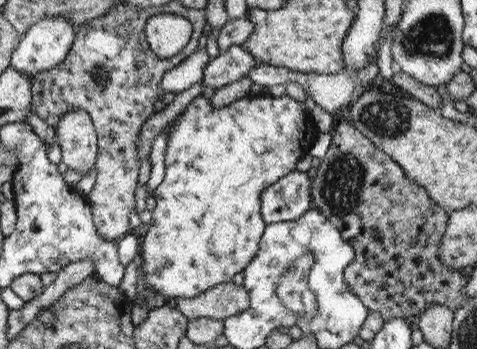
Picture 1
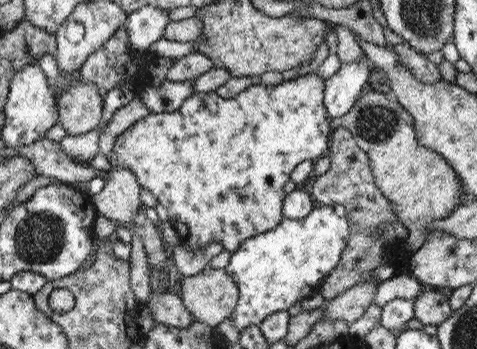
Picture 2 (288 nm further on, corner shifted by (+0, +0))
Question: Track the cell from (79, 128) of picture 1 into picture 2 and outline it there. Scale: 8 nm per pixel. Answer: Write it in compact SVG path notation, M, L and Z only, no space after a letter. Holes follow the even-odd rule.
M77 84L63 92L57 106L57 122L63 126L67 136L85 136L95 130L103 118L101 96L95 84Z

